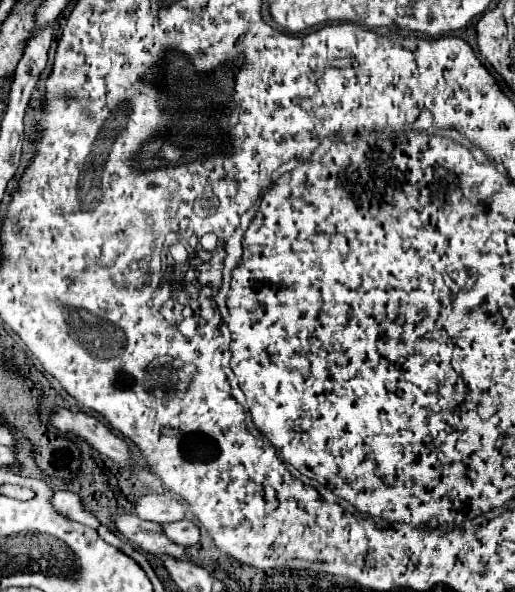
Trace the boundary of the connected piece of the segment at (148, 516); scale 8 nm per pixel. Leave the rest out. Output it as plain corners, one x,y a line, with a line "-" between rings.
150,493
144,495
136,501
136,515
140,519
146,521
154,521
154,523
174,523
174,521
182,521
186,511
184,505
168,495
158,495
158,493

